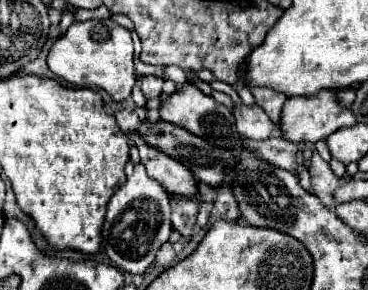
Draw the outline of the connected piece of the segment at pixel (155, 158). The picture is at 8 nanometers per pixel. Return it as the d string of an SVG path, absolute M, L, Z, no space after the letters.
M132 134L132 140L140 152L140 158L142 158L142 164L146 166L148 176L160 182L170 196L194 198L198 194L198 182L190 174L190 170L186 170L186 166L154 150L152 146L146 146L146 142L142 142L142 138L134 138L134 134Z

